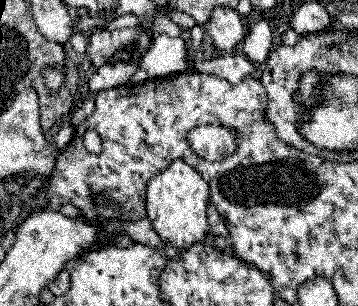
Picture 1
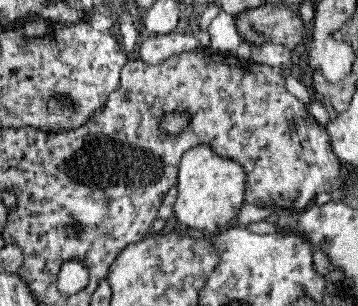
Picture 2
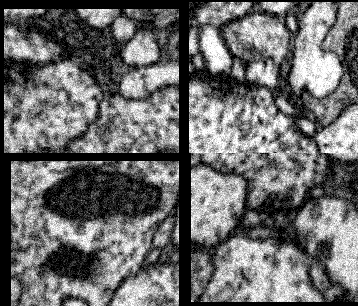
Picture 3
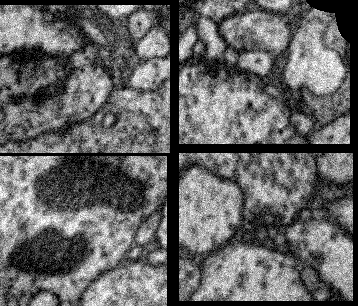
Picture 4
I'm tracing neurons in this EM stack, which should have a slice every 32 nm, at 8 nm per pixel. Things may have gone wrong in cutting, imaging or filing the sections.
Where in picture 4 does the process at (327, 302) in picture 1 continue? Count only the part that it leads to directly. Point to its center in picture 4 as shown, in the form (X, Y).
(43, 302)

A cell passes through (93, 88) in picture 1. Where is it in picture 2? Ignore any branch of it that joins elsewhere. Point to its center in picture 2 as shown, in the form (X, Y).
(279, 56)

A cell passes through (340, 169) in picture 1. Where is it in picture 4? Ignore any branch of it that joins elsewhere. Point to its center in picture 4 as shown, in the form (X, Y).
(69, 204)

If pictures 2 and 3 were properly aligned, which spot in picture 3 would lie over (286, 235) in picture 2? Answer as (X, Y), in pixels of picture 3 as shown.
(282, 241)

